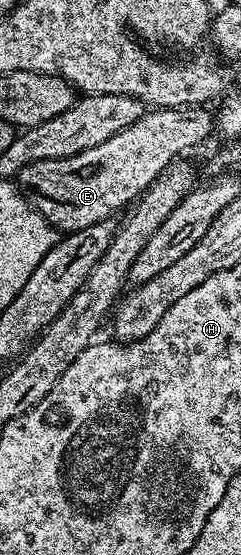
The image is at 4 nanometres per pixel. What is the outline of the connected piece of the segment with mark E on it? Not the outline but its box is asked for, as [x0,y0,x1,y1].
[18,106,214,233]

